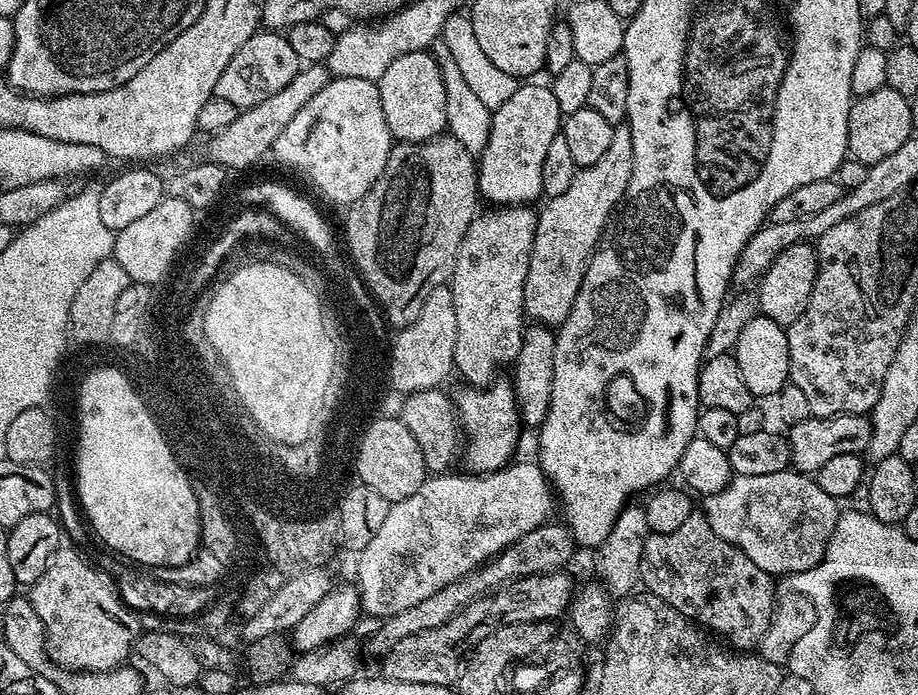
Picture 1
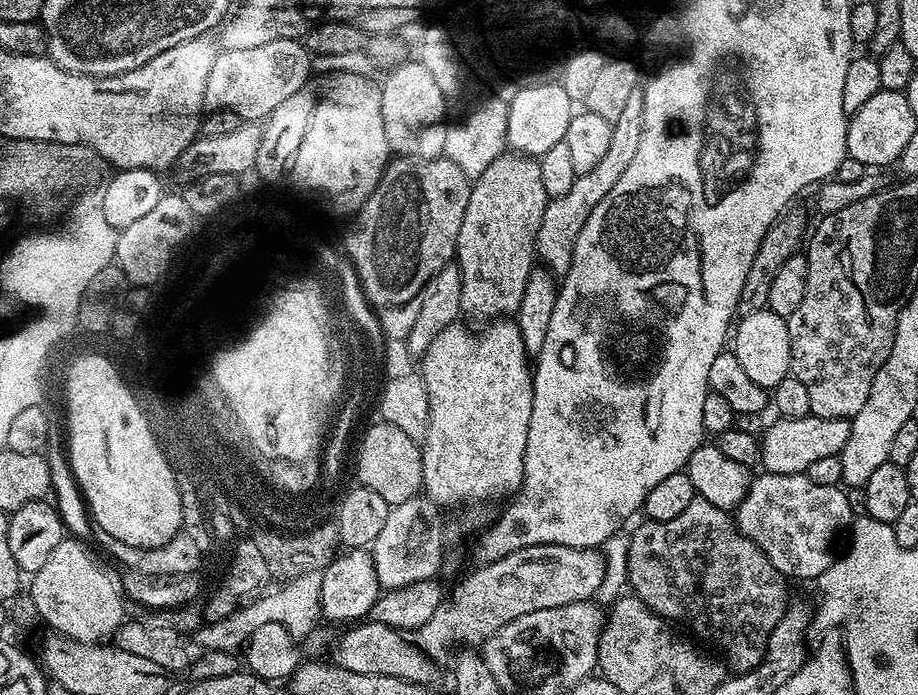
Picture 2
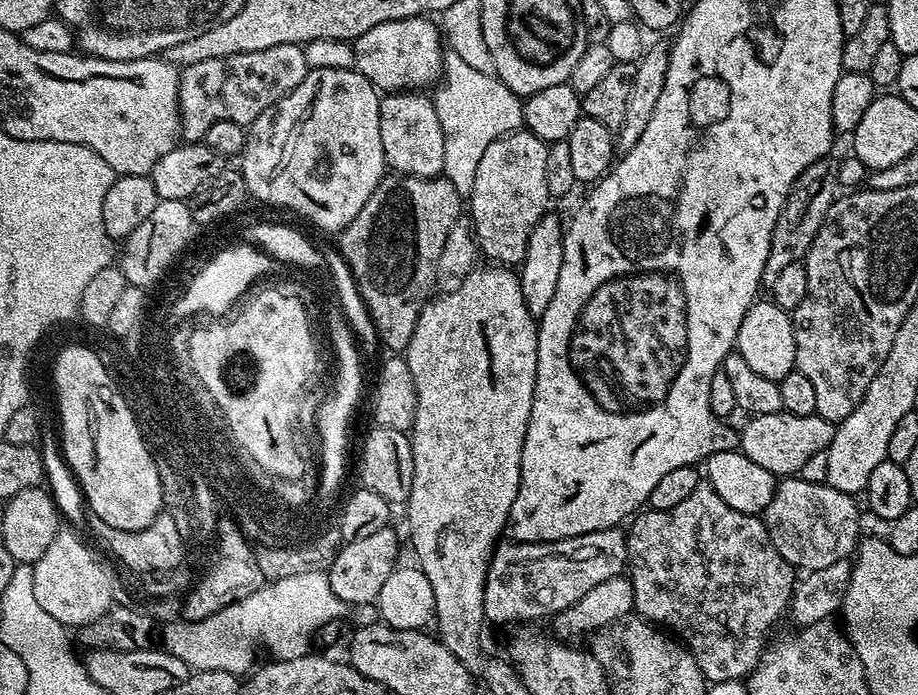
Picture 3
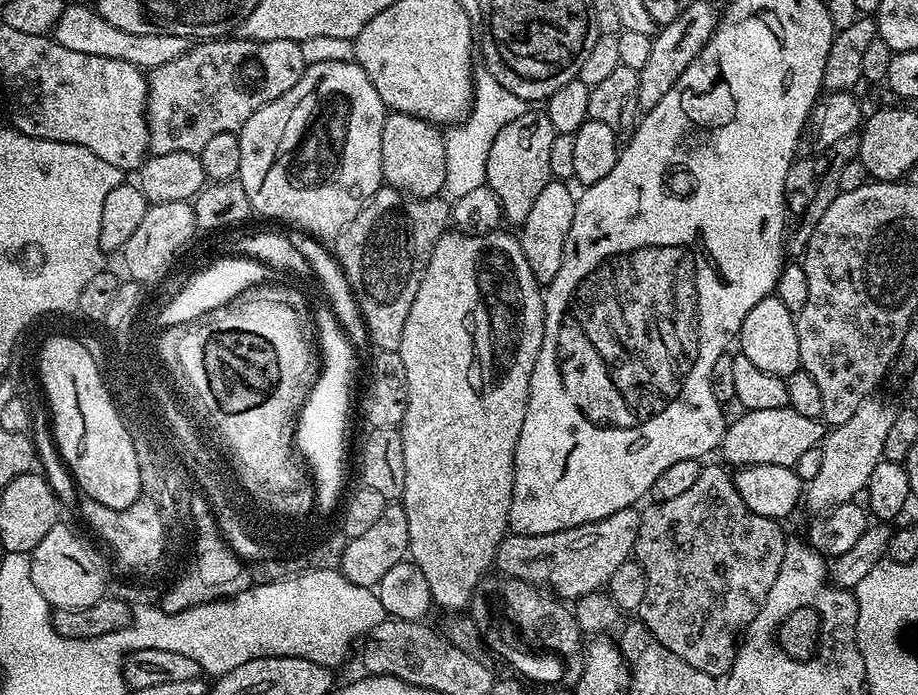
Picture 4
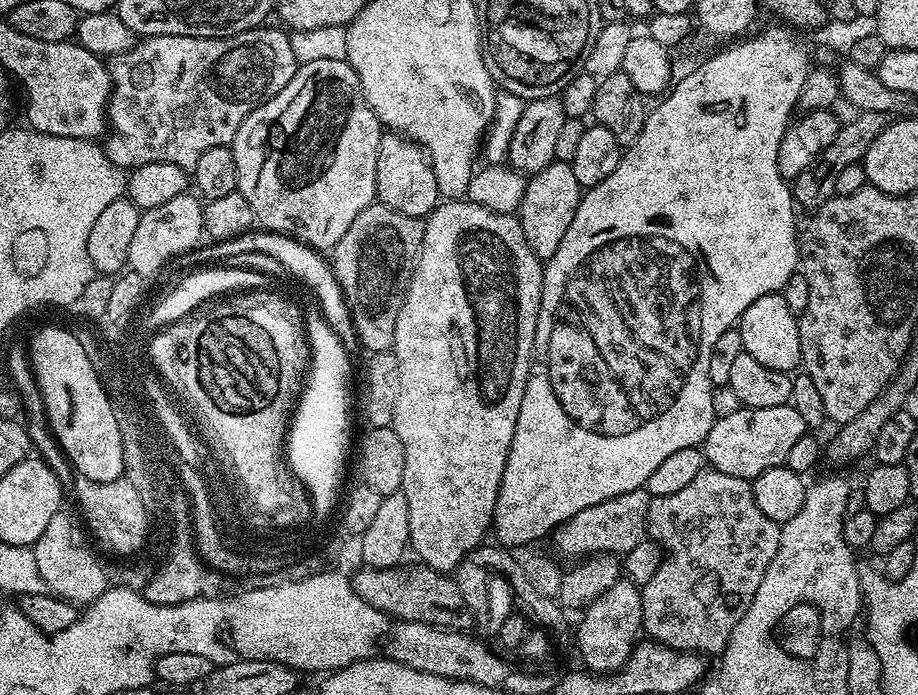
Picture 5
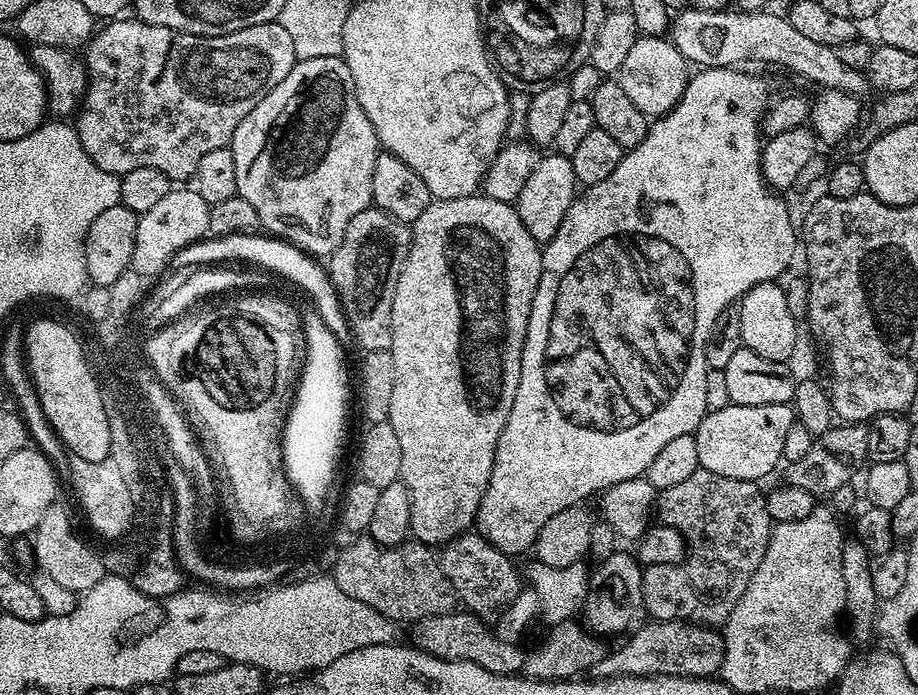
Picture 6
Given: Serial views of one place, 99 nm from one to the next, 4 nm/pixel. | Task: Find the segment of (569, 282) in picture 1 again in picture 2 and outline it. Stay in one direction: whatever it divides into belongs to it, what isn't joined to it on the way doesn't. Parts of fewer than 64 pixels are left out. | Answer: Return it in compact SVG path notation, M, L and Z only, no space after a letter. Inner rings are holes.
M637 90L634 94L630 94L628 103L622 115L618 118L618 122L612 125L610 146L606 150L606 154L602 157L602 162L598 162L598 166L594 166L594 170L590 170L590 174L577 176L574 186L570 186L570 194L562 194L562 198L558 198L557 200L549 199L546 206L546 214L542 214L542 226L536 235L536 255L542 261L543 267L547 268L549 272L553 274L565 274L570 270L570 266L572 265L572 244L575 243L582 228L586 226L586 220L590 218L590 214L598 206L598 202L602 202L602 198L606 198L606 194L610 194L610 190L614 190L618 178L622 178L622 174L626 174L626 169L630 167L630 161L634 159L634 153L638 150L638 145L640 145L642 139L643 105L643 91Z

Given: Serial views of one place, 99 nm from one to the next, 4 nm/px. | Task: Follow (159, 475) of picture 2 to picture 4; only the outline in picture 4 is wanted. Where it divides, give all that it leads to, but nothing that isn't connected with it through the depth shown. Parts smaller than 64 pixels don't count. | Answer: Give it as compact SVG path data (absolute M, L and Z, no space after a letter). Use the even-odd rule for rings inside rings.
M52 336L40 348L40 384L48 395L46 408L50 413L52 435L61 458L68 465L68 471L83 495L103 506L123 510L139 496L142 471L138 466L134 444L128 444L128 432L120 428L120 420L116 420L116 412L112 412L112 404L108 404L108 396L104 396L104 385L96 374L101 371L101 365L100 360L96 361L88 353L87 346L72 336Z

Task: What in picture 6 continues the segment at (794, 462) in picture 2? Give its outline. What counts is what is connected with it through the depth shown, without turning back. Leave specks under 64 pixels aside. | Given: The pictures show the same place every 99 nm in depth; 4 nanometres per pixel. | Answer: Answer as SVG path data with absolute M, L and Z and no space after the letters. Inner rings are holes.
M729 402L725 408L711 409L705 415L704 421L696 427L695 438L698 442L698 462L700 467L710 470L714 474L722 474L722 478L738 478L739 480L763 481L763 476L768 476L776 468L776 463L781 463L784 447L786 446L786 434L790 434L790 426L794 422L794 409L791 404L767 404L766 406L742 406Z

